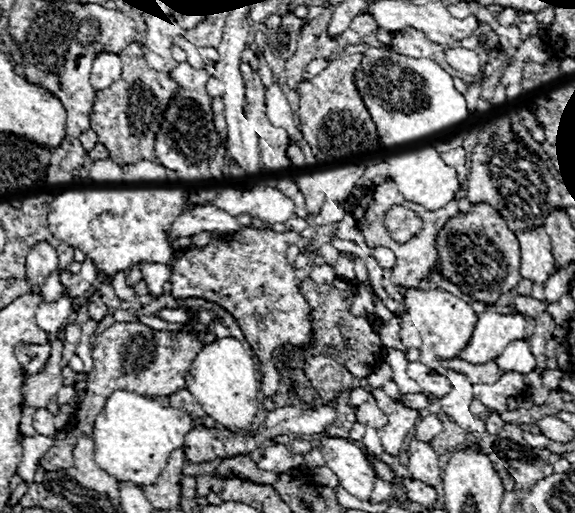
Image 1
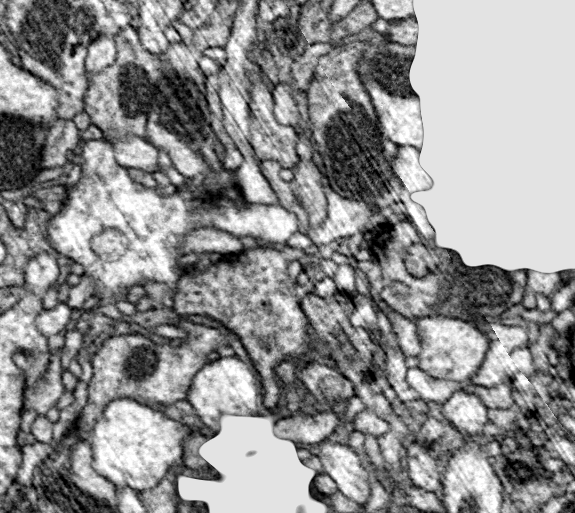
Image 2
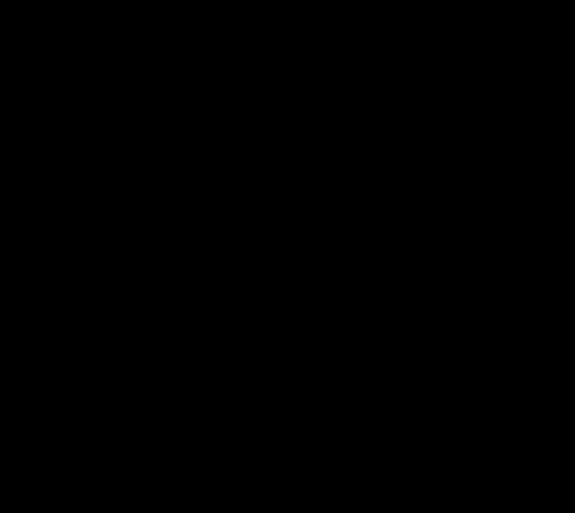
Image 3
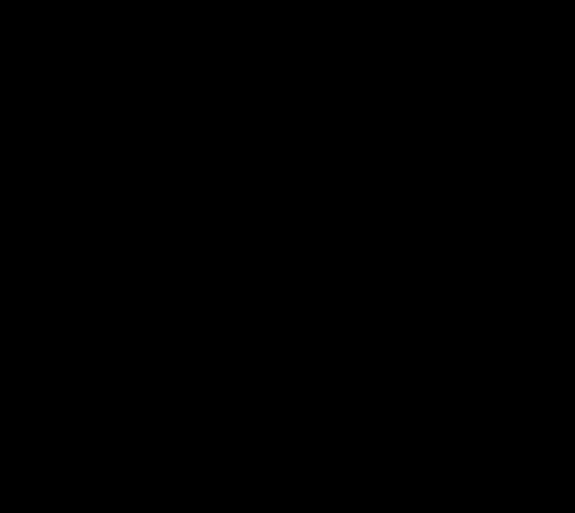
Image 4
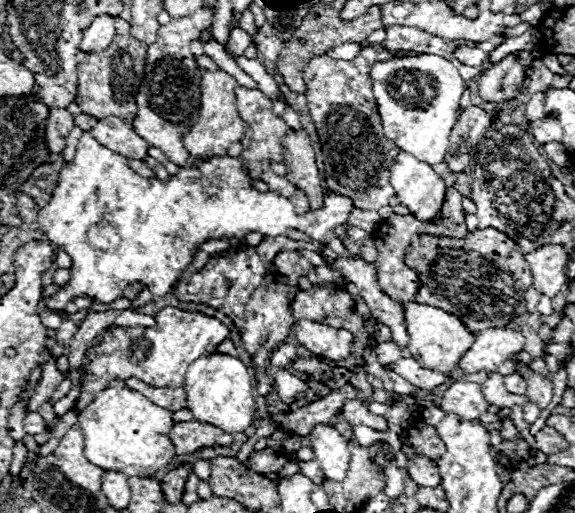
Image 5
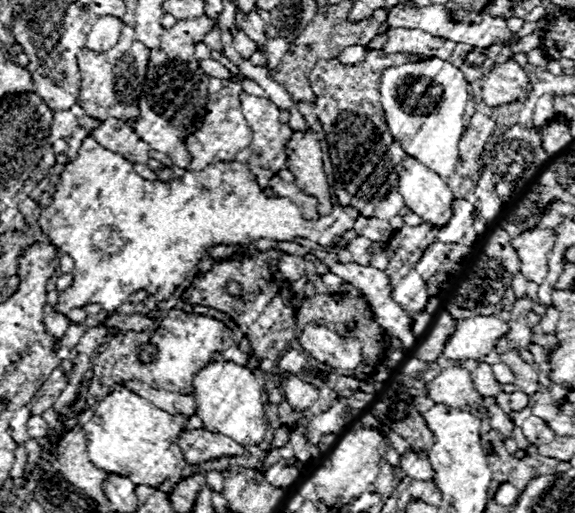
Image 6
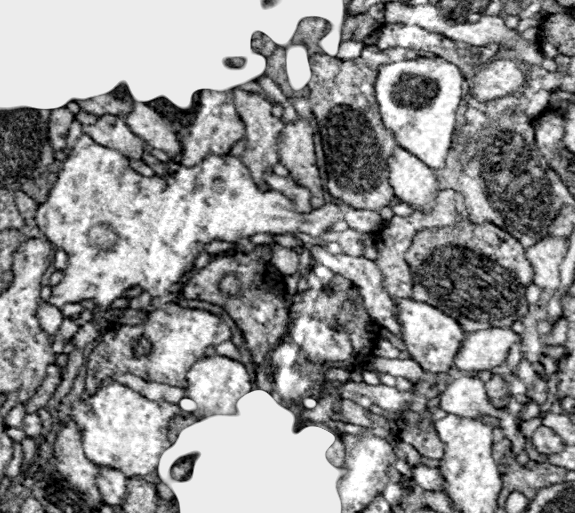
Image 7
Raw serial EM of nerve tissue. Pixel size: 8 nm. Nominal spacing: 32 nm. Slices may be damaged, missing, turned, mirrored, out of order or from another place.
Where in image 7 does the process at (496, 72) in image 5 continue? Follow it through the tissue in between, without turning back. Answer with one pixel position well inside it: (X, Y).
(501, 78)

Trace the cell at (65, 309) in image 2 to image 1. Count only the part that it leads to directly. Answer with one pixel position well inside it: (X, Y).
(49, 317)

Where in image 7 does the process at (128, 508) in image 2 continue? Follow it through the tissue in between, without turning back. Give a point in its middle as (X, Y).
(112, 484)

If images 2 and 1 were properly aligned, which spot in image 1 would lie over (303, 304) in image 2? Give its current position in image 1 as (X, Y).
(301, 288)

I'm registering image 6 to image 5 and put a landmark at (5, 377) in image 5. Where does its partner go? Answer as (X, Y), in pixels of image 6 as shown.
(9, 381)

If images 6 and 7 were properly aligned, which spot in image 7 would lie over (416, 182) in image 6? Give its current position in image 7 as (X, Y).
(406, 173)

